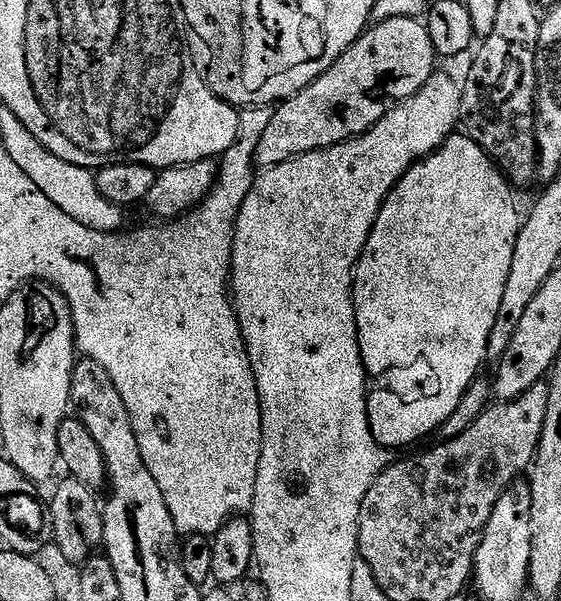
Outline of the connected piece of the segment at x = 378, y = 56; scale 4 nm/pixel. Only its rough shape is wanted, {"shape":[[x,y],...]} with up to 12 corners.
{"shape":[[422,19],[372,23],[257,144],[266,170],[364,136],[437,72]]}

